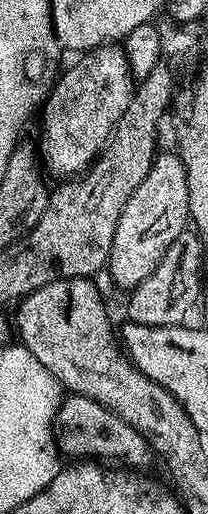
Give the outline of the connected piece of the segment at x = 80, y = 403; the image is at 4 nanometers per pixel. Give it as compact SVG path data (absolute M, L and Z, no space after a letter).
M72 393L62 398L57 412L53 418L53 439L57 442L57 450L62 456L66 455L69 461L106 461L105 459L118 459L120 466L125 469L141 469L152 459L155 452L148 441L123 417L111 413L99 401L91 397L83 397Z

